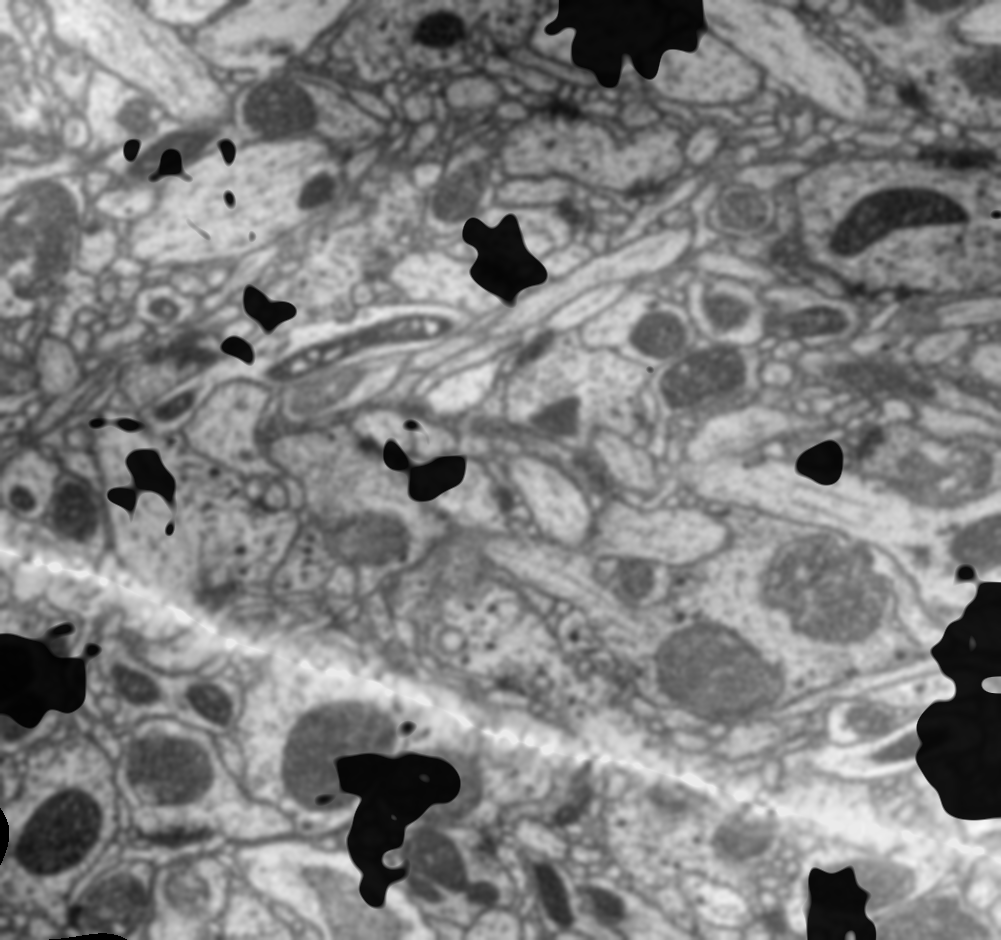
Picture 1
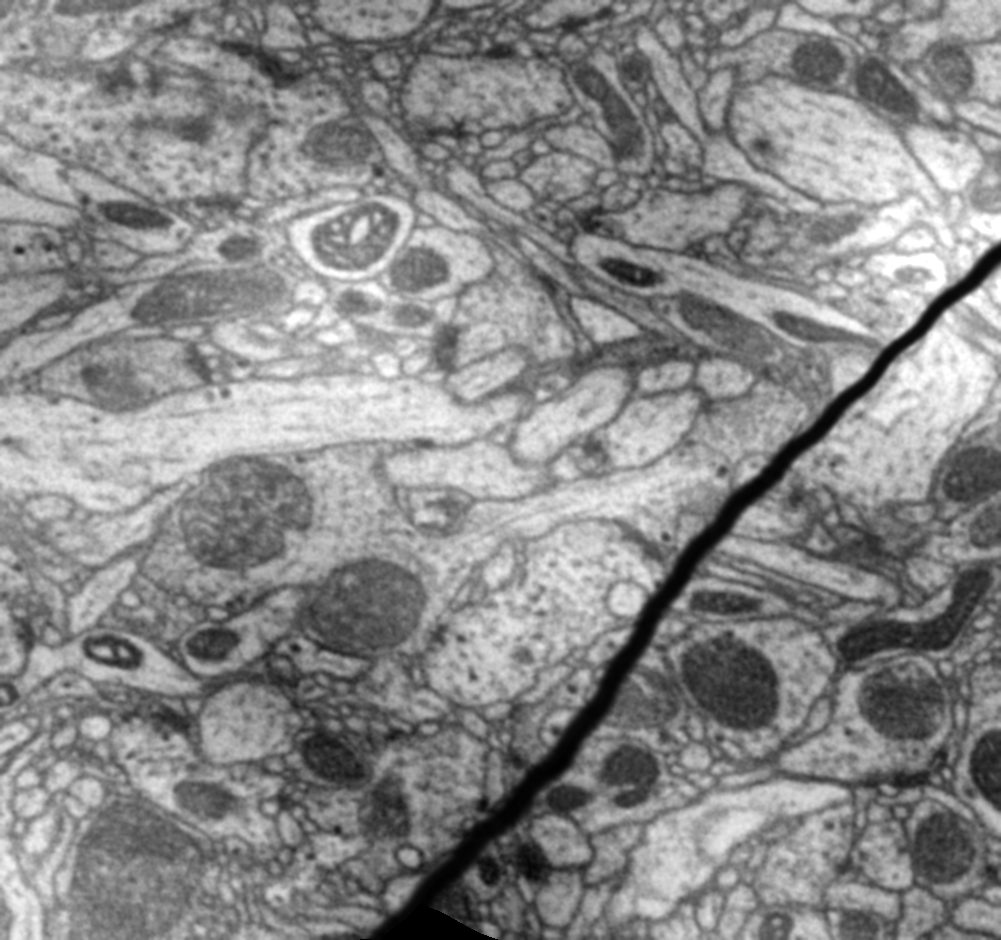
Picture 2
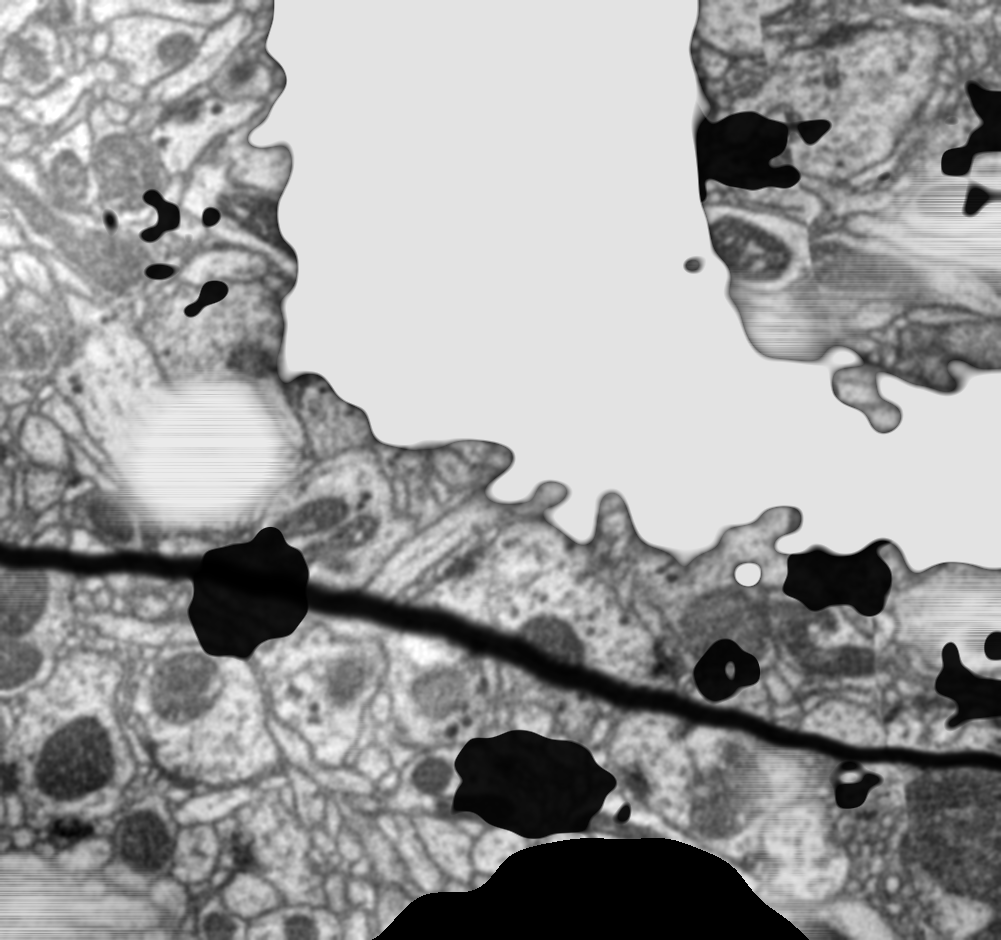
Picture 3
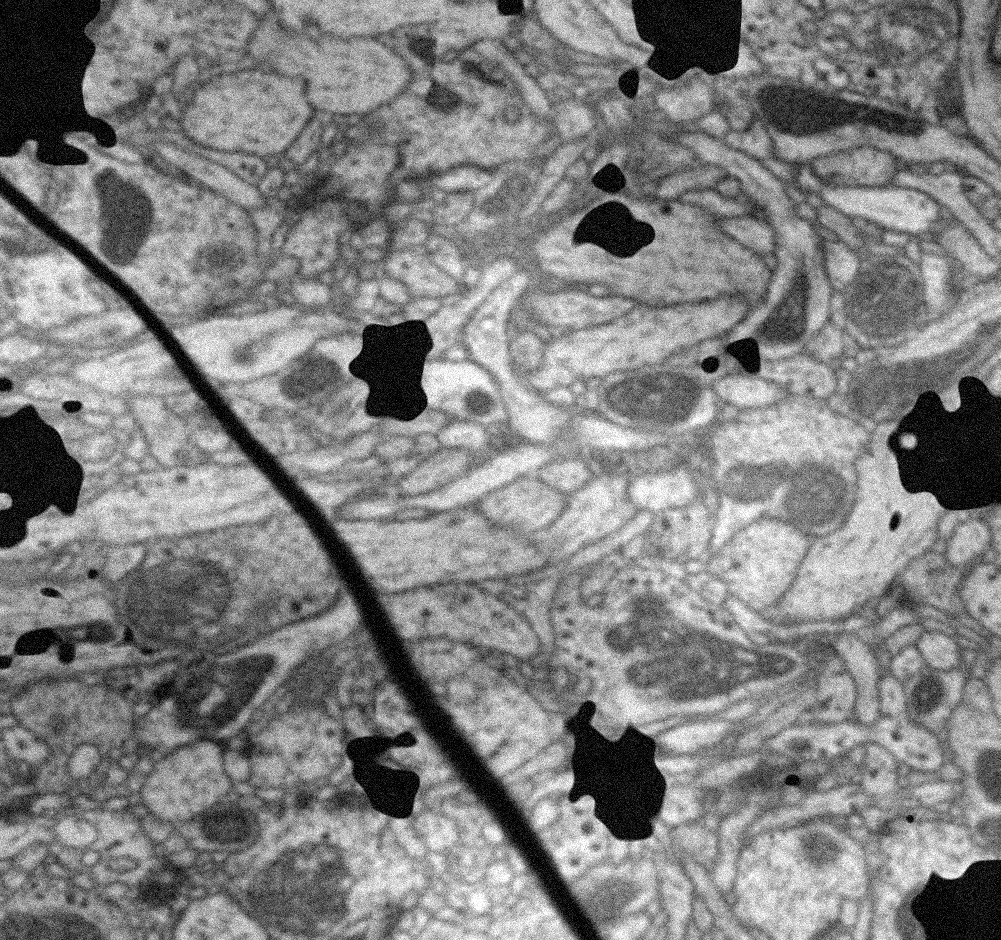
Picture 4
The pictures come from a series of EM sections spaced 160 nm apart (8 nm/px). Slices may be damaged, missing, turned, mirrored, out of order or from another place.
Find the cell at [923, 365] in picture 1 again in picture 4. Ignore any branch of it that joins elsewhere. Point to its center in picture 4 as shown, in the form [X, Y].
[14, 350]

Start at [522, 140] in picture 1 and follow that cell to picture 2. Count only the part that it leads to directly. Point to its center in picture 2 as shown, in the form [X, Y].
[440, 94]

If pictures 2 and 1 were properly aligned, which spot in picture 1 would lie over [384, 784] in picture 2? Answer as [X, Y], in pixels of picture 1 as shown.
[705, 847]

